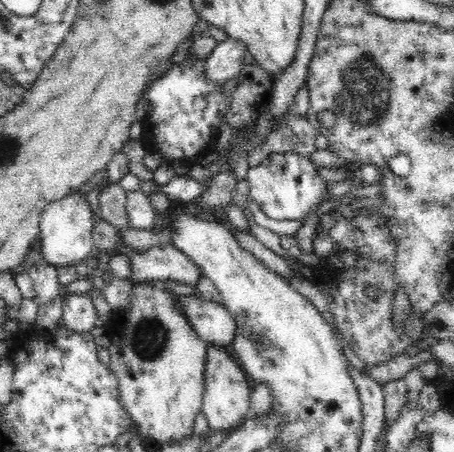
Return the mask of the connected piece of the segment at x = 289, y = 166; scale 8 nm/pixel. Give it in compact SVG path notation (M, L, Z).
M294 152L271 154L267 160L249 167L247 178L249 197L255 200L259 208L275 220L304 220L322 204L327 193L326 180L318 173L321 167L316 166L309 156L299 156Z

